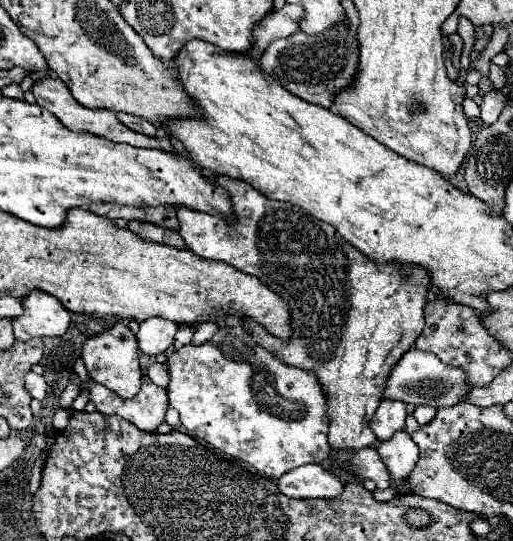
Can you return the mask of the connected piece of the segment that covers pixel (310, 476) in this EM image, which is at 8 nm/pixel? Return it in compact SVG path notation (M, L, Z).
M321 464L301 466L285 472L277 480L279 490L289 498L339 498L343 494L343 482L325 470Z

